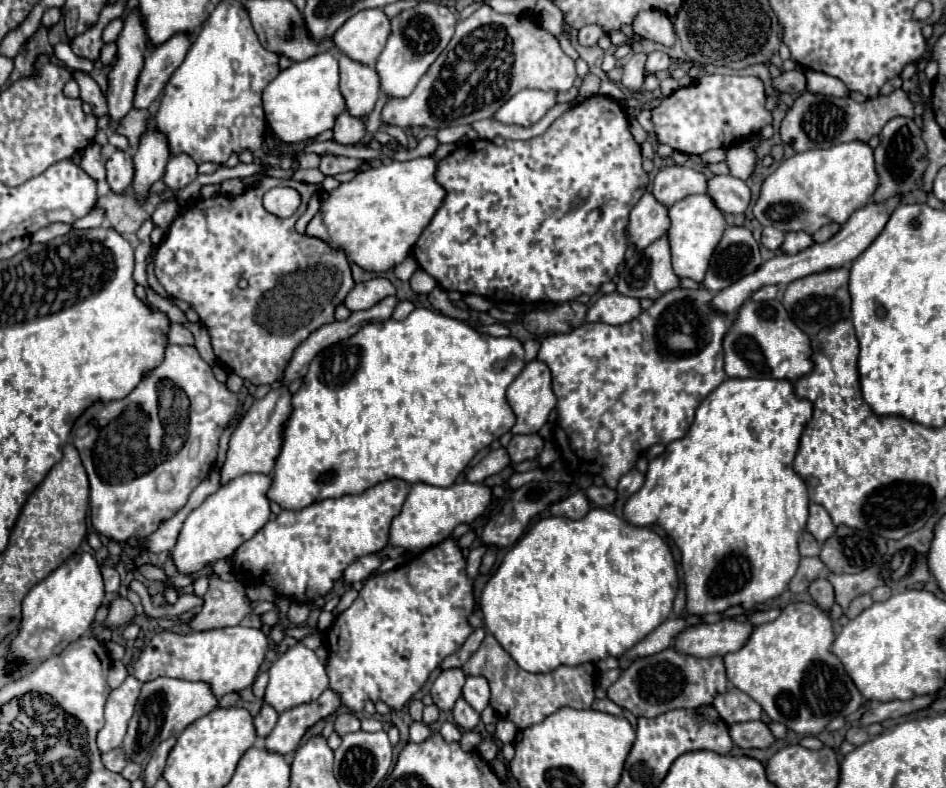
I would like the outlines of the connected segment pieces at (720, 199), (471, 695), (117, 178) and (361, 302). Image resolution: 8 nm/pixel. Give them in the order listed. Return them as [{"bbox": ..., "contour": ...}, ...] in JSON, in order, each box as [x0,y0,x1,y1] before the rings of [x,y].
[{"bbox":[707,176,751,214],"contour":[[[713,176],[707,180],[707,194],[721,212],[739,214],[747,208],[751,192],[743,180],[733,176]]]},{"bbox":[463,676,489,712],"contour":[[[469,676],[463,686],[463,698],[465,702],[475,710],[483,712],[489,706],[489,684],[481,676]]]},{"bbox":[107,150,133,194],"contour":[[[115,150],[107,158],[107,182],[115,194],[129,192],[133,182],[133,156],[129,152]]]},{"bbox":[345,278,395,312],"contour":[[[373,278],[369,282],[363,282],[363,284],[357,284],[345,298],[345,306],[355,312],[355,310],[367,310],[371,306],[375,306],[379,300],[387,298],[395,294],[395,288],[393,284],[387,280],[387,278]]]}]

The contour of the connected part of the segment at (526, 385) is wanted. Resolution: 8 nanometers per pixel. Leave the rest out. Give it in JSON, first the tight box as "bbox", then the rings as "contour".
{"bbox":[507,360,555,434],"contour":[[[533,360],[529,362],[523,372],[513,380],[513,384],[507,388],[507,400],[509,400],[509,406],[513,408],[517,420],[515,420],[515,426],[511,428],[511,434],[531,434],[531,432],[539,432],[541,426],[547,422],[551,410],[555,408],[555,394],[551,390],[551,374],[549,374],[549,368],[539,362],[539,360]]]}

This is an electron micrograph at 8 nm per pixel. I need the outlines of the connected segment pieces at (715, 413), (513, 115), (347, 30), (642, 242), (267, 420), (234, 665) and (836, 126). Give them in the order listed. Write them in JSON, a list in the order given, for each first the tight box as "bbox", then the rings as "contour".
[{"bbox":[623,378,811,614],"contour":[[[727,378],[701,402],[689,432],[649,462],[645,484],[627,500],[623,516],[633,526],[657,524],[675,540],[685,572],[687,614],[725,612],[733,606],[751,610],[787,588],[801,558],[797,540],[809,516],[807,486],[793,470],[793,458],[811,412],[811,402],[795,398],[787,380]]]},{"bbox":[493,90,555,128],"contour":[[[521,90],[513,98],[509,98],[509,102],[505,102],[493,118],[503,124],[517,124],[529,128],[539,122],[553,104],[555,94],[543,90]]]},{"bbox":[333,10,389,66],"contour":[[[363,10],[349,18],[335,34],[333,44],[339,54],[365,66],[375,66],[389,36],[389,18],[383,10]]]},{"bbox":[627,192,669,250],"contour":[[[645,192],[641,200],[631,210],[627,236],[629,244],[635,246],[635,250],[645,250],[649,244],[657,242],[669,228],[669,216],[667,208],[661,206],[651,192]]]},{"bbox":[221,388,291,486],"contour":[[[287,388],[271,390],[263,400],[255,400],[255,404],[245,414],[245,418],[235,428],[229,440],[227,458],[221,468],[221,486],[243,474],[269,474],[273,470],[275,458],[281,448],[281,430],[289,414],[291,414],[291,394]]]},{"bbox":[133,626,269,698],"contour":[[[231,626],[231,628],[213,628],[203,632],[175,634],[175,632],[159,632],[155,634],[139,658],[133,664],[133,676],[139,682],[151,682],[159,676],[205,682],[209,684],[213,696],[221,698],[229,692],[241,692],[249,688],[257,676],[257,670],[269,650],[269,640],[261,630]]]},{"bbox":[779,88,915,152],"contour":[[[901,88],[889,96],[877,96],[861,104],[853,102],[851,98],[835,98],[835,96],[803,92],[801,96],[795,98],[793,106],[787,110],[779,132],[783,144],[789,144],[795,152],[807,152],[813,148],[829,148],[853,140],[869,142],[895,116],[915,118],[913,102],[909,100],[909,94]]]}]

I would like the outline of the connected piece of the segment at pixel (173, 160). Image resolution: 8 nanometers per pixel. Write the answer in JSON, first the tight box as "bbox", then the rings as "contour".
{"bbox":[163,154,197,190],"contour":[[[179,154],[179,156],[169,158],[167,170],[165,170],[165,176],[163,176],[163,182],[169,188],[181,190],[181,188],[189,186],[195,178],[197,178],[197,164],[191,160],[191,156]]]}

